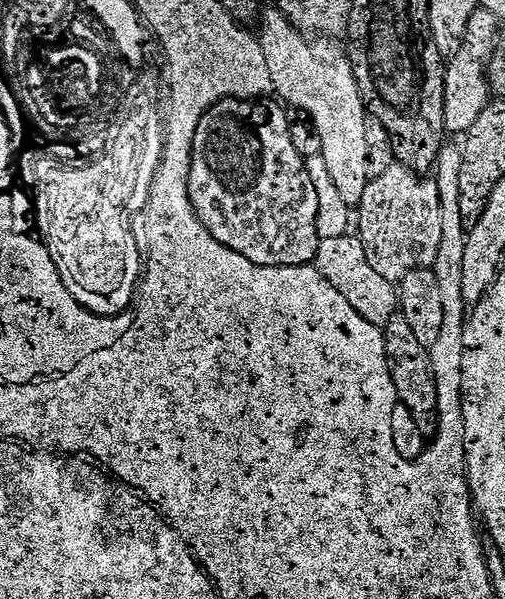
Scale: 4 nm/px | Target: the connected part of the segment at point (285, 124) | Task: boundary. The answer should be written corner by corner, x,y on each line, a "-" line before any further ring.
227,97
201,119
193,143
190,195
203,225
225,247
265,267
310,265
316,260
321,240
317,231
317,187
307,170
304,154
299,154
295,146
286,112
275,99

